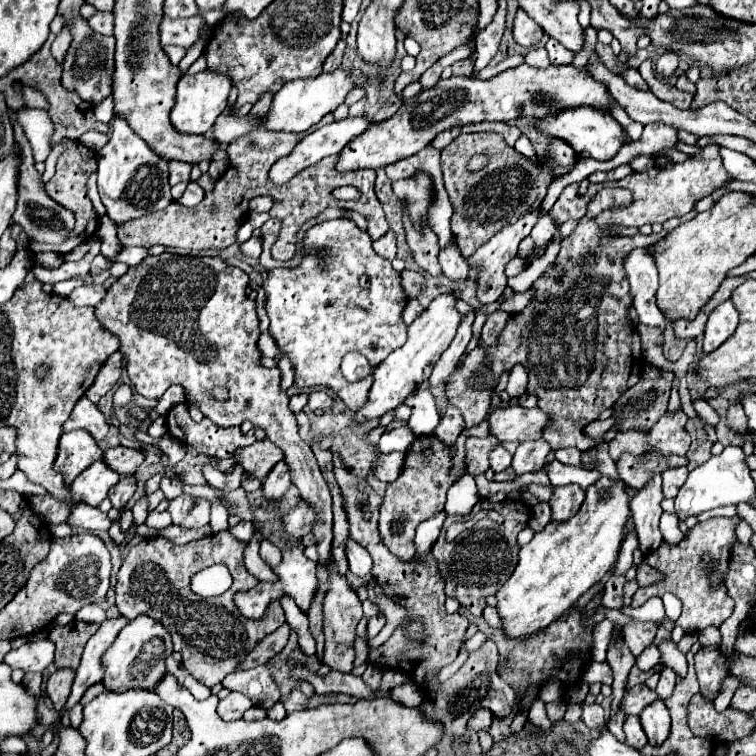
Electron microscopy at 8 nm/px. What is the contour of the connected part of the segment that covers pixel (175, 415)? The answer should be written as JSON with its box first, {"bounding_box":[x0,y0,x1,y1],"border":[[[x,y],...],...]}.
{"bounding_box":[167,404,254,458],"border":[[[177,404],[169,410],[167,428],[169,434],[179,442],[191,444],[197,452],[215,458],[229,458],[235,452],[235,448],[243,448],[254,442],[254,436],[243,434],[237,426],[219,428],[209,418],[193,422],[185,404]]]}

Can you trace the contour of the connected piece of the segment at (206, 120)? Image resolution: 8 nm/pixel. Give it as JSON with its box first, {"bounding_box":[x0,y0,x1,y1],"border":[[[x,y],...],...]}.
{"bounding_box":[171,70,231,134],"border":[[[209,70],[195,76],[185,74],[177,82],[177,98],[171,108],[171,124],[181,134],[205,134],[215,124],[215,118],[227,108],[227,98],[231,92],[231,80]]]}

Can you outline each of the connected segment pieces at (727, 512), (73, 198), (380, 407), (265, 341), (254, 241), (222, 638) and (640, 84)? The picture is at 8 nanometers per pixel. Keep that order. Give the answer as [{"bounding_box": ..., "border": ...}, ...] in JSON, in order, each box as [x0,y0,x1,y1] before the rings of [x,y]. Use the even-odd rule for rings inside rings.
[{"bounding_box":[699,505,737,520],"border":[[[736,505],[723,506],[705,511],[705,514],[699,516],[699,520],[707,520],[707,518],[711,518],[711,516],[733,517],[735,515],[737,515]]]},{"bounding_box":[29,140,97,254],"border":[[[69,140],[65,144],[65,150],[61,152],[59,160],[57,160],[57,170],[55,170],[55,176],[47,182],[45,186],[45,192],[49,198],[53,198],[57,204],[61,204],[63,208],[71,210],[73,216],[75,216],[75,228],[71,230],[69,238],[59,244],[59,246],[47,246],[47,244],[37,244],[37,242],[31,242],[29,240],[29,250],[33,254],[41,254],[41,252],[57,252],[57,254],[67,254],[71,252],[75,246],[79,246],[81,242],[85,242],[87,238],[91,238],[95,234],[95,228],[97,228],[97,214],[93,210],[93,204],[91,200],[87,198],[85,190],[87,190],[87,178],[91,172],[97,170],[97,154],[93,150],[89,150],[87,146],[83,146],[79,140]]]},{"bounding_box":[341,294,461,422],"border":[[[443,294],[439,298],[435,298],[429,308],[409,326],[407,330],[407,342],[397,348],[395,352],[391,352],[385,362],[381,362],[379,366],[372,367],[368,360],[358,352],[348,352],[342,359],[341,371],[348,381],[356,381],[367,375],[372,375],[373,386],[369,390],[367,396],[367,404],[363,404],[357,412],[355,412],[355,422],[367,422],[373,418],[381,418],[385,412],[397,408],[411,392],[415,392],[419,388],[419,384],[423,380],[427,380],[431,376],[431,370],[435,366],[435,362],[441,358],[441,354],[449,348],[451,340],[455,338],[455,330],[461,322],[461,316],[455,310],[455,302],[457,298],[453,294]]]},{"bounding_box":[259,332,281,358],"border":[[[263,332],[261,334],[261,338],[259,338],[259,350],[261,350],[263,356],[271,356],[271,358],[275,358],[275,356],[281,354],[275,338],[269,332]]]},{"bounding_box":[241,236,261,258],"border":[[[257,236],[249,238],[247,242],[241,244],[241,250],[243,250],[243,254],[247,254],[249,258],[259,258],[259,254],[261,254],[261,238],[257,238]]]},{"bounding_box":[115,530,285,688],"border":[[[229,530],[189,542],[185,546],[177,546],[163,536],[151,536],[149,540],[141,540],[129,550],[117,574],[115,606],[119,608],[119,612],[129,620],[145,614],[161,622],[173,638],[175,652],[183,656],[183,666],[207,688],[219,684],[223,676],[235,670],[243,654],[253,650],[261,638],[275,632],[285,622],[285,614],[279,602],[273,602],[259,622],[247,622],[247,618],[243,618],[239,610],[235,610],[235,604],[231,602],[233,594],[247,590],[259,582],[247,572],[243,564],[243,550],[245,542],[235,540]],[[211,564],[225,564],[233,574],[233,584],[225,594],[217,598],[195,596],[189,588],[189,580],[197,570]]]},{"bounding_box":[621,70,649,90],"border":[[[627,70],[625,74],[621,74],[623,78],[625,78],[625,82],[629,84],[629,86],[633,86],[633,88],[641,88],[641,90],[649,90],[649,86],[647,86],[647,82],[641,78],[641,74],[637,72],[637,70]]]}]

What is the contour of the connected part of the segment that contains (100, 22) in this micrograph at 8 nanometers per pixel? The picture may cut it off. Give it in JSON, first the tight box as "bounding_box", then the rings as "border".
{"bounding_box":[87,12,113,34],"border":[[[95,12],[87,22],[99,34],[113,34],[113,14]]]}

